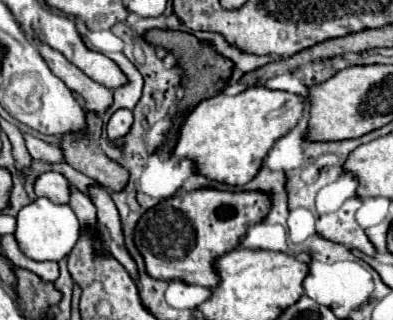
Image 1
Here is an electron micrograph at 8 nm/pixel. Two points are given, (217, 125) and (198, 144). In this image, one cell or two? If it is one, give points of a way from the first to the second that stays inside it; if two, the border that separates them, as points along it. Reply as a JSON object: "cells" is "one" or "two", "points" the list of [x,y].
{"cells":"one","points":[[203,130]]}

